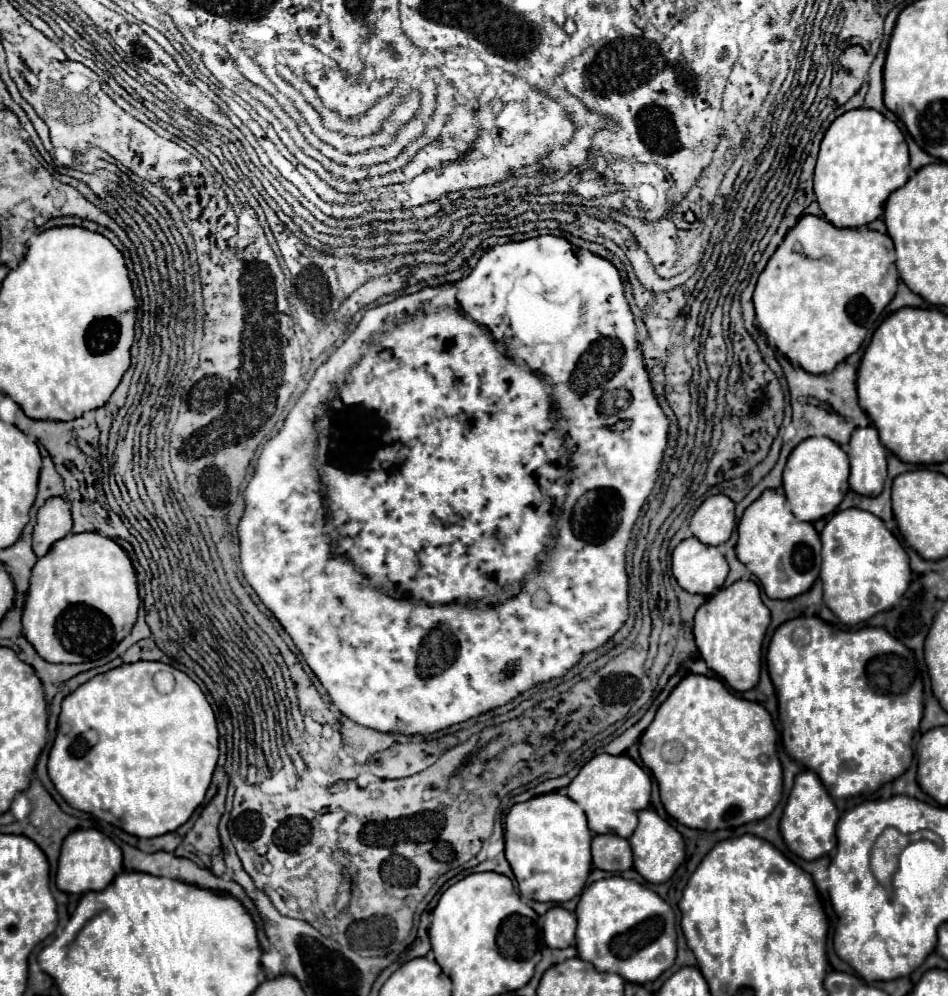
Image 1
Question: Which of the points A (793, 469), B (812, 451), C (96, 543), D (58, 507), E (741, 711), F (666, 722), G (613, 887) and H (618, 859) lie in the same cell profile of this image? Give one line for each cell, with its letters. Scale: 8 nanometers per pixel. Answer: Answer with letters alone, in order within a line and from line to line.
A B
C
D
E F
G
H

